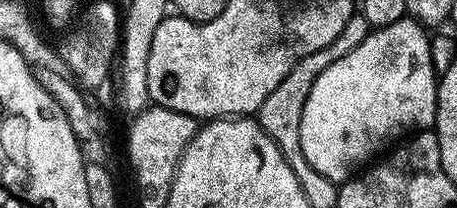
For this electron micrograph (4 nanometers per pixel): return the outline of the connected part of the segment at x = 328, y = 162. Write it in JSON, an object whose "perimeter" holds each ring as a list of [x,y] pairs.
{"perimeter":[[[403,17],[389,26],[370,31],[349,55],[339,58],[318,75],[302,111],[301,150],[319,174],[335,183],[343,183],[393,140],[405,133],[434,127],[437,100],[438,76],[432,66],[430,35],[418,20]]]}

